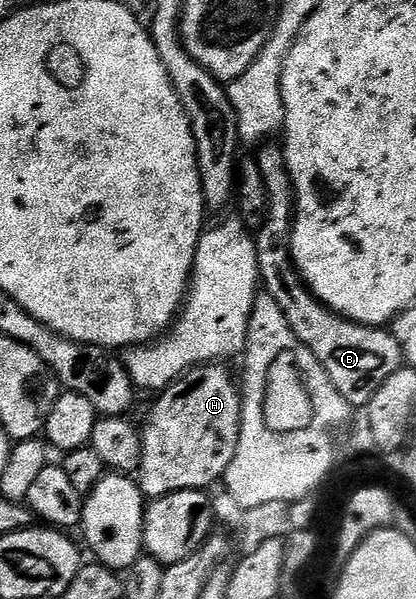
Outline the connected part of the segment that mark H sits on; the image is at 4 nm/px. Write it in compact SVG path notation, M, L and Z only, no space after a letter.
M221 363L197 365L184 373L175 384L167 386L158 396L161 398L154 403L141 434L143 459L139 470L139 484L146 498L162 497L188 489L208 490L209 485L216 481L218 484L224 478L239 445L242 399L238 382L233 382L232 375L225 367Z

